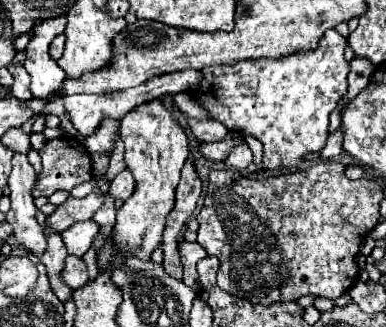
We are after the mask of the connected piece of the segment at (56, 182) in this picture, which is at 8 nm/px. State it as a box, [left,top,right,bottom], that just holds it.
[33,135,91,197]

